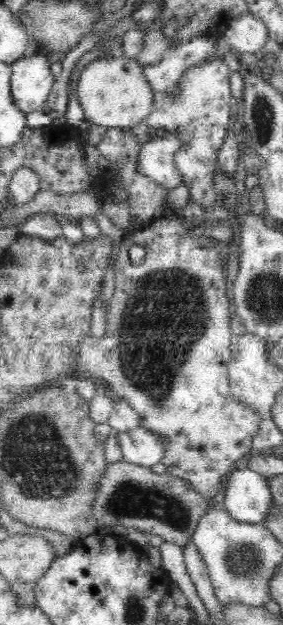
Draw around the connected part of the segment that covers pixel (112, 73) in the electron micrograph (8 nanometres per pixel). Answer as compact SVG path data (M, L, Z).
M134 58L96 59L84 67L77 87L79 105L85 120L109 127L132 128L146 119L153 106L153 89L144 75L144 67Z

